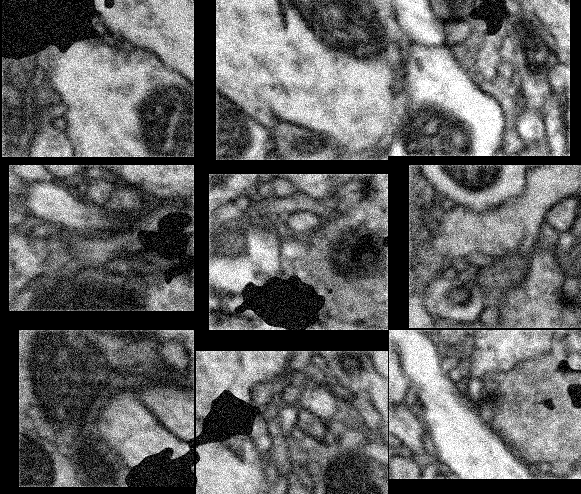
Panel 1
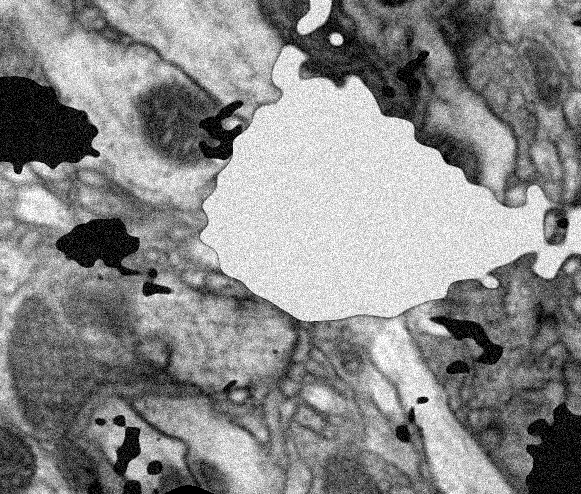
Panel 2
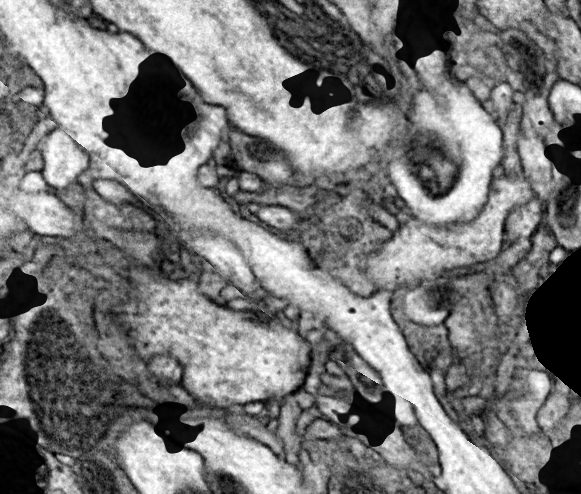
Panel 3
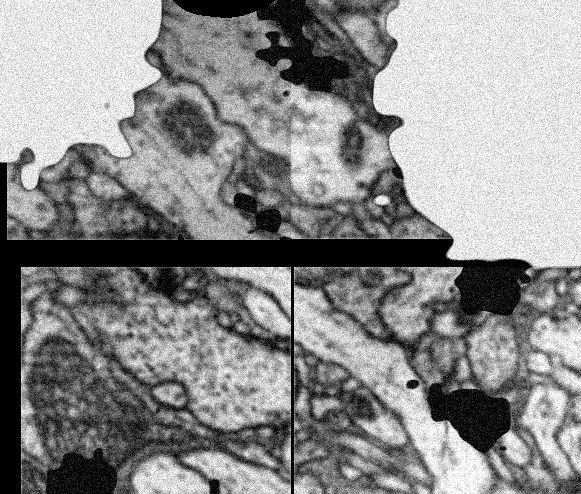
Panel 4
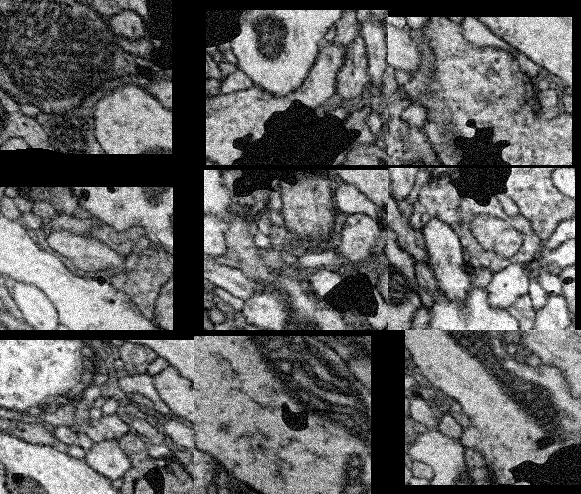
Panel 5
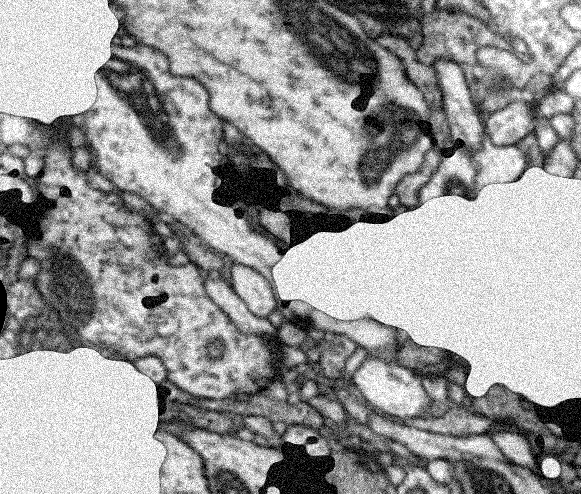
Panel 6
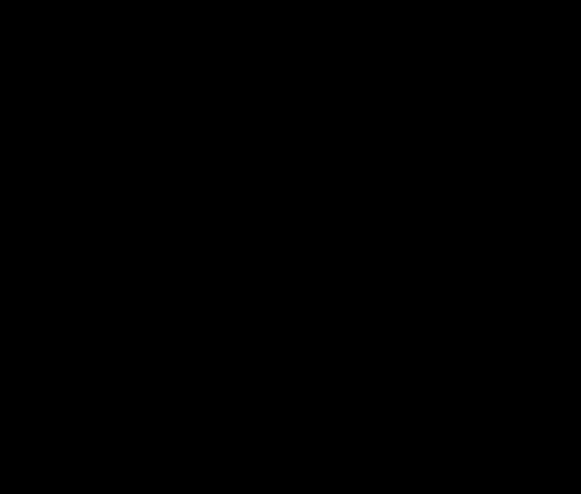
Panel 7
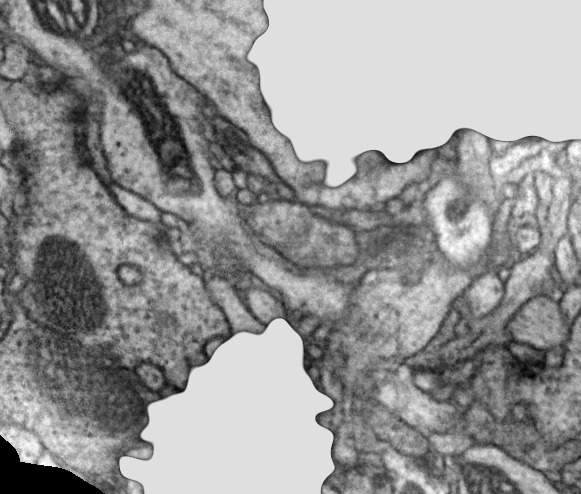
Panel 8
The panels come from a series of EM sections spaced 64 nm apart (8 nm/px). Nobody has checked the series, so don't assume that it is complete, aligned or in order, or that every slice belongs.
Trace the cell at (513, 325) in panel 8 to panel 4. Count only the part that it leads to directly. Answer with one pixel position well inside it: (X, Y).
(554, 331)

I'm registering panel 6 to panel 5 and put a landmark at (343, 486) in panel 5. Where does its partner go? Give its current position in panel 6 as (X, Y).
(360, 150)

